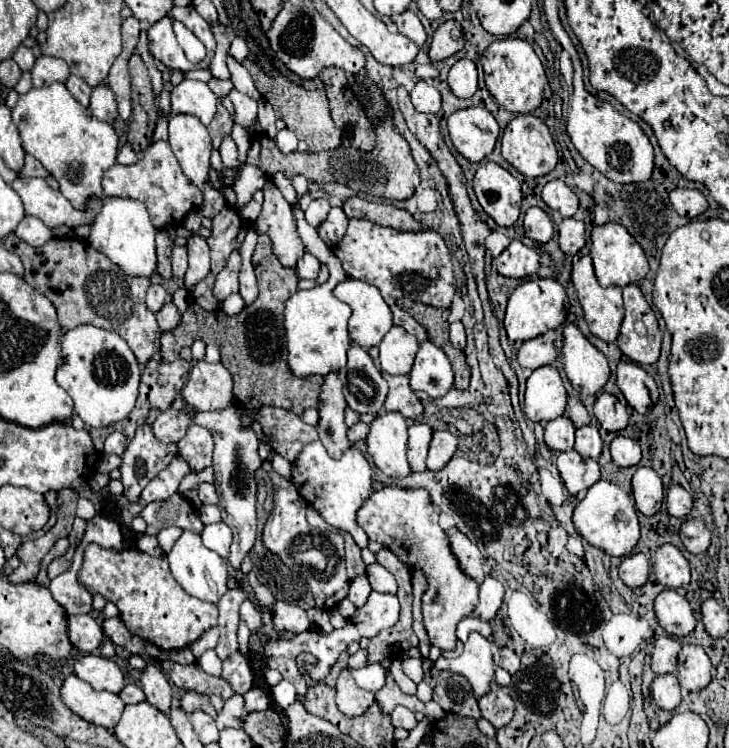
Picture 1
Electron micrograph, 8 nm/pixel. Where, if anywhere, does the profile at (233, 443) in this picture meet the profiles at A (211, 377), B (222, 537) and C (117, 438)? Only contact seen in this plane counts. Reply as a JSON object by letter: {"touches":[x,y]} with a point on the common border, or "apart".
{"A":{"touches":[214,410]},"B":{"touches":[231,537]},"C":"apart"}

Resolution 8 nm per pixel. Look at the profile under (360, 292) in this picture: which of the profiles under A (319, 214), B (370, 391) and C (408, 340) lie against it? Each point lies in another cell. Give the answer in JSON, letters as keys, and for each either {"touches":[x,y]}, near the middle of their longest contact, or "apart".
{"A":"apart","B":{"touches":[361,346]},"C":{"touches":[384,335]}}

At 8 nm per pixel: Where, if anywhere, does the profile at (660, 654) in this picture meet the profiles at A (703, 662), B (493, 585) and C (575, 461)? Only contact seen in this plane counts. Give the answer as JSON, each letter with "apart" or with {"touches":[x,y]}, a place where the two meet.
{"A":{"touches":[677,658]},"B":"apart","C":"apart"}

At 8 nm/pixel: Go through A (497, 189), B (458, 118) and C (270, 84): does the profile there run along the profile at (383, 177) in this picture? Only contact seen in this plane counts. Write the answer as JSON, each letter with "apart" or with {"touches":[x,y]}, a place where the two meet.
{"A":"apart","B":"apart","C":{"touches":[324,150]}}

